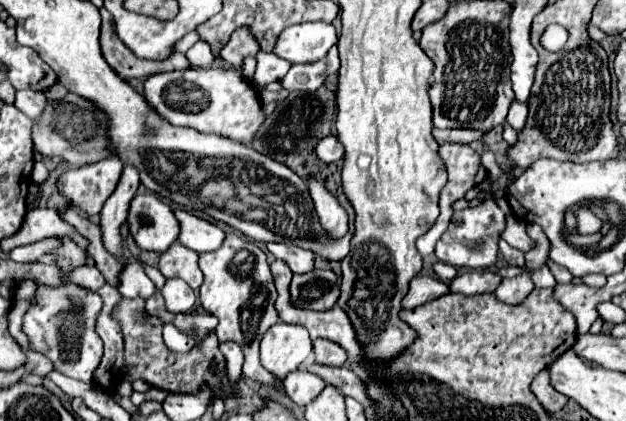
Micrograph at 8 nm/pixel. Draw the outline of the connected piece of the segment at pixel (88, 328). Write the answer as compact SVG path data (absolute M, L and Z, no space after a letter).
M35 280L35 286L37 290L33 302L23 316L23 332L29 338L31 350L45 354L51 360L53 368L65 376L81 382L91 382L93 372L103 356L103 342L95 332L97 314L103 308L101 296L71 282L63 282L61 286L47 286Z

